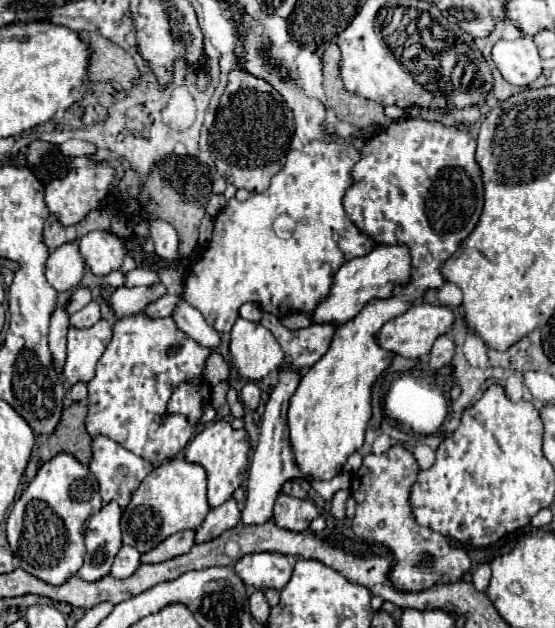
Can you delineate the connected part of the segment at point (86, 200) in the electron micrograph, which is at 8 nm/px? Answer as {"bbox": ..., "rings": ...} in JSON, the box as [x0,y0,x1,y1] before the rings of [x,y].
{"bbox":[45,156,117,226],"rings":[[[89,156],[71,158],[67,174],[59,180],[53,180],[45,188],[45,204],[61,226],[77,226],[89,212],[101,208],[103,198],[107,198],[115,182],[117,182],[117,170],[111,164],[97,162]]]}

